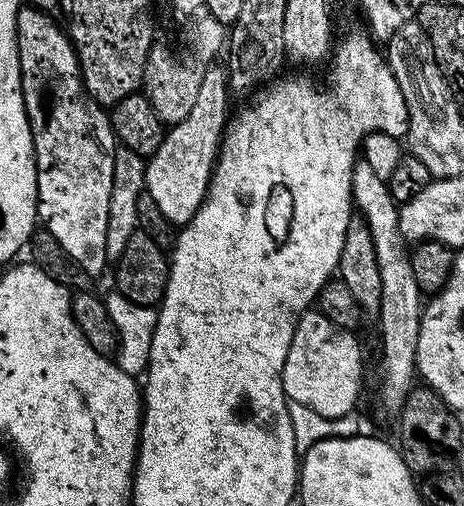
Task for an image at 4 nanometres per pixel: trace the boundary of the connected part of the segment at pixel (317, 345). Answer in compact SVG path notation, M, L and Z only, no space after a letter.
M320 311L302 313L297 318L281 376L286 398L294 406L313 409L324 417L350 416L361 397L361 345L357 335L340 329Z

